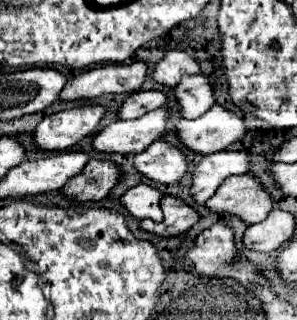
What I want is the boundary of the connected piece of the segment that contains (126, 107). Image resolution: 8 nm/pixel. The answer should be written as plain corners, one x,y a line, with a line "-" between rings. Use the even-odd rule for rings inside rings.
137,91
129,95
117,109
117,119
137,119
153,109
159,109
167,103
163,91

